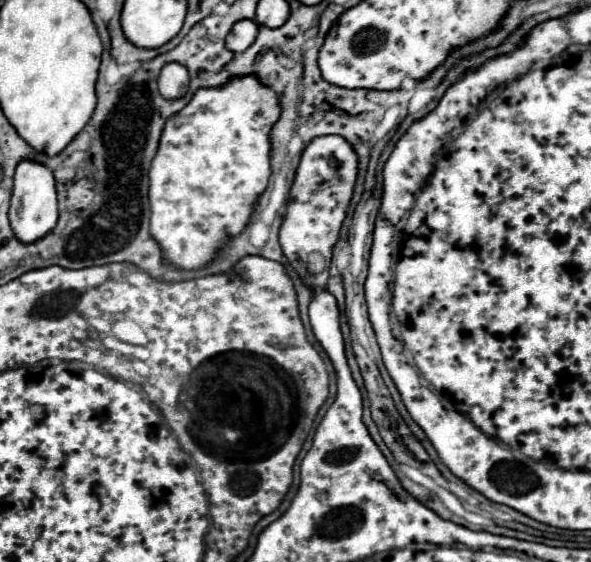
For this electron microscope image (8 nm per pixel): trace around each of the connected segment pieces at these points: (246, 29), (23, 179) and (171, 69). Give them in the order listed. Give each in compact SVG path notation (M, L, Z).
M247 18L239 20L239 22L233 24L225 44L233 52L243 52L243 50L247 50L255 42L257 32L259 32L259 24L255 20L247 20Z
M21 160L15 170L13 182L13 196L9 208L9 220L15 236L21 242L35 242L43 238L55 224L57 224L57 188L53 172L35 160Z
M169 62L161 68L159 76L159 90L167 100L175 100L179 96L185 96L189 88L189 72L179 62Z

